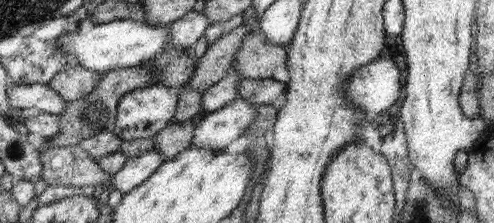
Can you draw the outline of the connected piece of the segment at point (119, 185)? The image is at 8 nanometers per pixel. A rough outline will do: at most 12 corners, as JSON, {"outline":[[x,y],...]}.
{"outline":[[155,150],[128,158],[111,177],[112,189],[136,189],[164,161]]}

